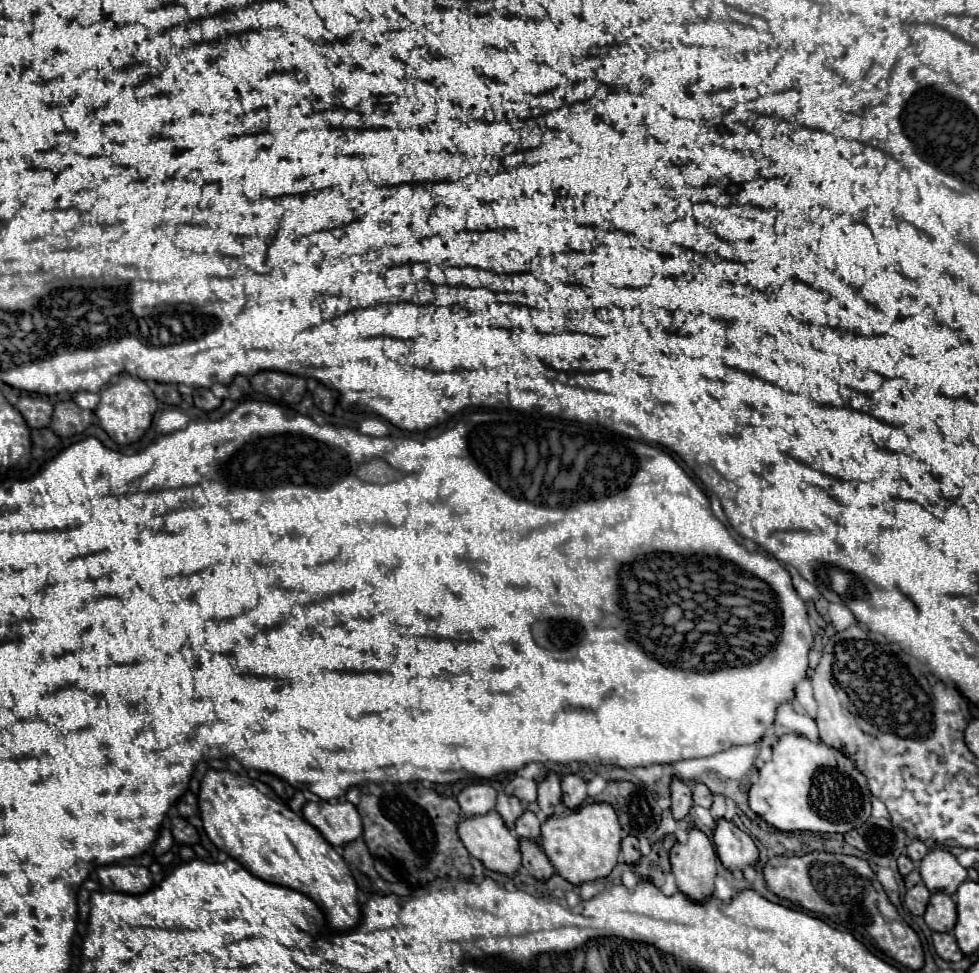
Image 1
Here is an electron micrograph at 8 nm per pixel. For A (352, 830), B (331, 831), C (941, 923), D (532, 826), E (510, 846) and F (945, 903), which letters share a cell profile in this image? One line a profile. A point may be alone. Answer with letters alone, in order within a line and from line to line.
A B
C F
D
E

